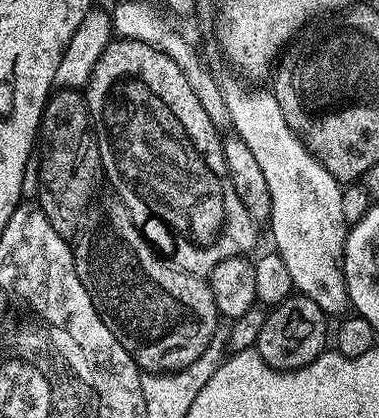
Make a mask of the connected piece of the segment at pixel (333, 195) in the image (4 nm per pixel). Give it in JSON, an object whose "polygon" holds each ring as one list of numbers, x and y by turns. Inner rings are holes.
{"polygon":[[232,76,220,80,220,89,222,98,226,98,228,119,235,135,250,146,258,166,262,166,266,186,270,186,270,225,272,240,276,243,273,245,290,269,293,289,310,298,310,302,318,302,329,317,347,313,350,305,344,281,344,240,348,237,349,225,342,214,341,181,335,180,296,137,296,131,286,122,282,106,278,106,271,90,247,88]]}

